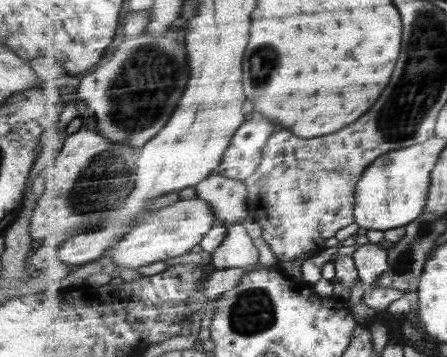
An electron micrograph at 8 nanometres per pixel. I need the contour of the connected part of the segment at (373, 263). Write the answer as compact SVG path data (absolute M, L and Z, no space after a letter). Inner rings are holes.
M364 241L353 254L360 271L360 279L365 286L375 284L390 268L390 250L381 244L371 244Z

